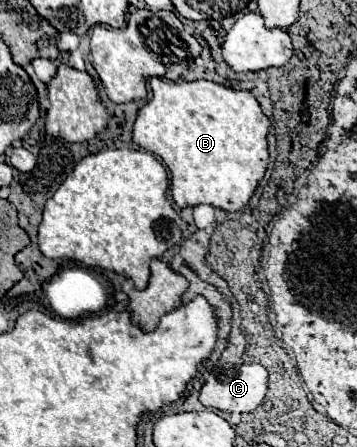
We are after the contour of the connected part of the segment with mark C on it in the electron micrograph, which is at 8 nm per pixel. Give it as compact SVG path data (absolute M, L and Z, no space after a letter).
M242 363L242 365L222 365L222 367L216 367L212 369L208 375L206 375L206 381L200 389L200 403L204 407L212 407L212 409L218 409L218 411L226 411L226 413L250 413L254 411L264 395L266 395L266 389L268 389L268 371L262 367L262 365L256 365L256 363Z

